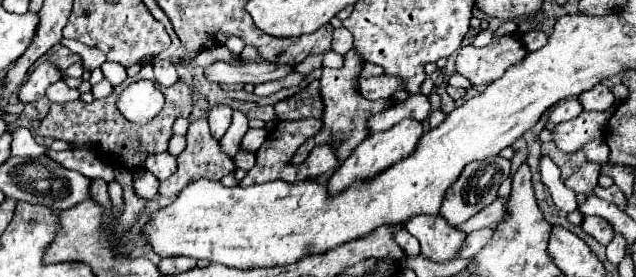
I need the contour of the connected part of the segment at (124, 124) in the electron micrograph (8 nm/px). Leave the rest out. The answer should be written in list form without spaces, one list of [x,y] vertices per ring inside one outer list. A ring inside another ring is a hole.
[[[129,78],[119,84],[115,88],[115,92],[107,98],[95,100],[91,104],[85,104],[81,100],[77,102],[65,102],[65,104],[51,104],[47,116],[41,120],[37,134],[39,136],[49,136],[55,140],[65,140],[65,142],[73,142],[73,144],[83,144],[83,142],[95,142],[97,148],[101,148],[103,154],[107,154],[111,158],[111,164],[121,164],[129,170],[141,168],[147,154],[155,154],[155,152],[165,152],[167,150],[167,142],[173,136],[171,126],[175,122],[175,118],[179,118],[179,110],[181,116],[189,116],[191,114],[191,88],[183,82],[177,82],[169,88],[159,88],[165,94],[165,106],[163,110],[149,122],[149,124],[133,124],[129,122],[119,110],[117,110],[117,98],[119,94],[129,86]]]

